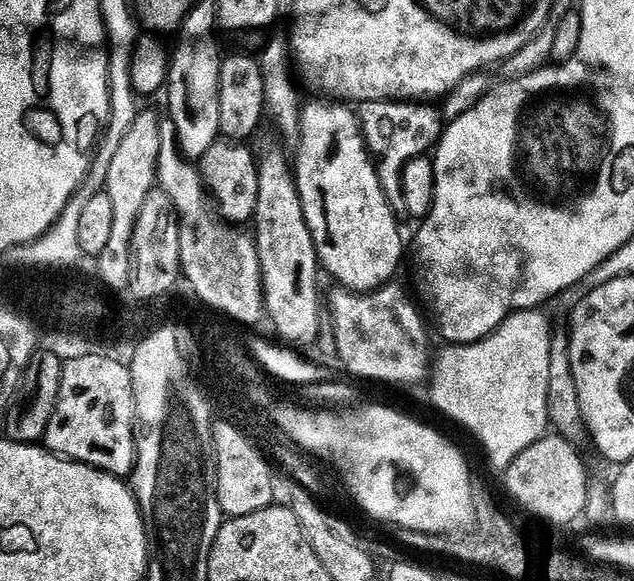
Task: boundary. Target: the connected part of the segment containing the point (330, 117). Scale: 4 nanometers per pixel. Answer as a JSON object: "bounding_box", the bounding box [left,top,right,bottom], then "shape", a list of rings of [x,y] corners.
{"bounding_box":[294,98,404,292],"shape":[[[316,98],[303,105],[298,121],[298,145],[300,153],[294,156],[296,189],[302,202],[306,226],[316,247],[317,261],[325,273],[337,280],[341,289],[349,292],[375,292],[389,283],[400,268],[404,256],[404,240],[396,225],[397,213],[388,204],[380,185],[376,165],[368,153],[364,131],[360,129],[360,117],[347,103],[333,102],[328,98]]]}

